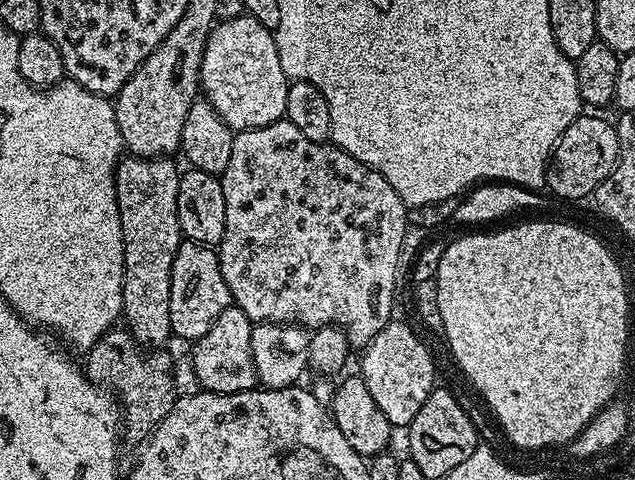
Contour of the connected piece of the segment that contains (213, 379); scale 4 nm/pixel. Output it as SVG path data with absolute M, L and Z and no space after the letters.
M234 305L225 309L213 325L209 325L209 333L205 337L194 340L189 356L193 369L196 370L200 388L218 395L241 393L256 390L255 366L251 352L251 328L253 324L249 316Z

